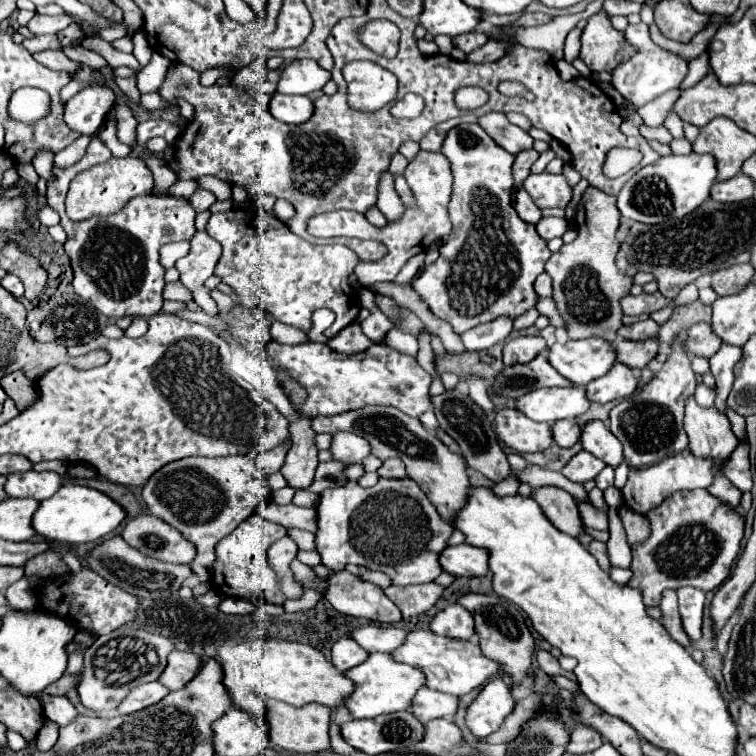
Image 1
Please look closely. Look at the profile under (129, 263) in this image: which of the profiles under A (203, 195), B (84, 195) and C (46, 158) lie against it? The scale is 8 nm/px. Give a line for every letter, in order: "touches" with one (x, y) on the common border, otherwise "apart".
A: touches (192, 206)
B: touches (97, 214)
C: touches (51, 173)

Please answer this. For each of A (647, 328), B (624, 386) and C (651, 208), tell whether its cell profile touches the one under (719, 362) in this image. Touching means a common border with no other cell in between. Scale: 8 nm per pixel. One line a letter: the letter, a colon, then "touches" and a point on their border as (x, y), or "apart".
A: apart
B: apart
C: apart

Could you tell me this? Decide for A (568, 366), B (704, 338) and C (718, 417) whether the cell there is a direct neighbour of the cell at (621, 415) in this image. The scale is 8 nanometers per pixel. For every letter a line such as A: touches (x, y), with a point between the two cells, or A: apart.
A: apart
B: touches (686, 346)
C: touches (683, 419)

